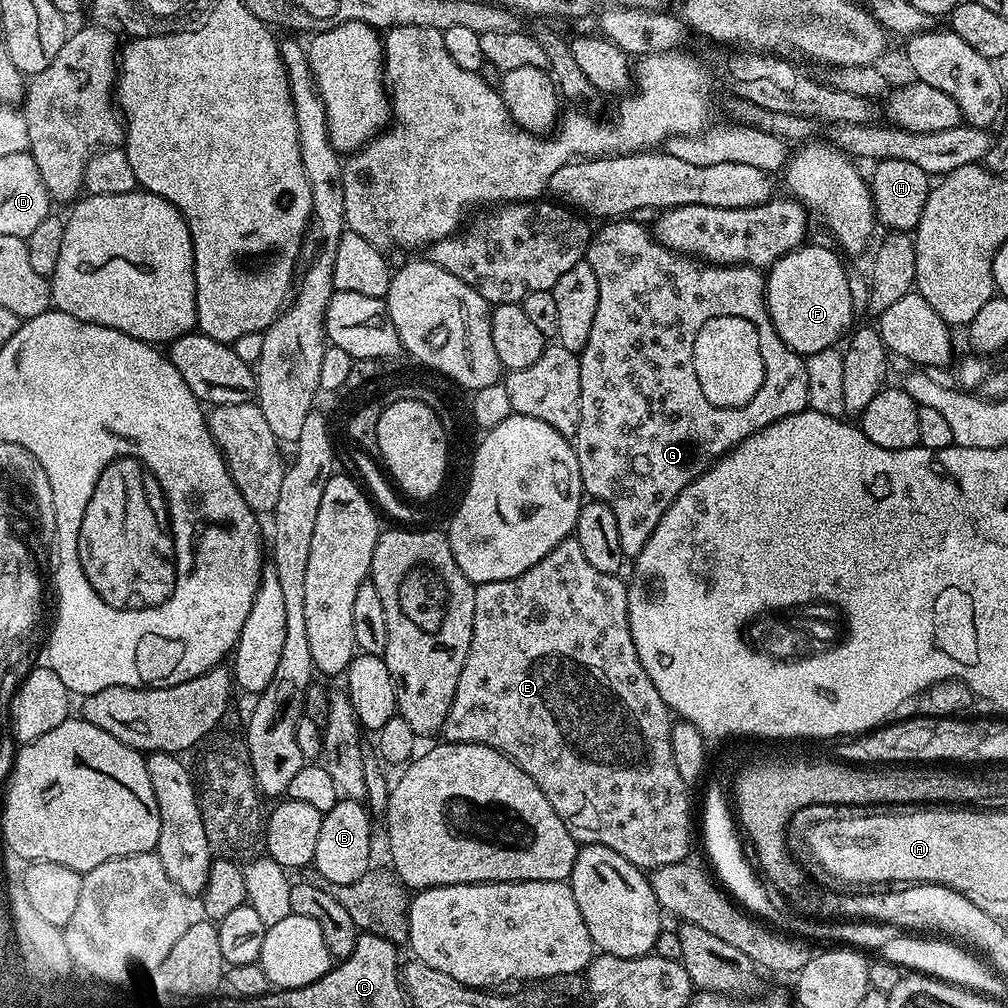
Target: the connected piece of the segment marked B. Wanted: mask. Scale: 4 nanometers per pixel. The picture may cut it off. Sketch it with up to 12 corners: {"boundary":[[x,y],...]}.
{"boundary":[[361,801],[322,815],[312,864],[328,884],[370,871],[372,820]]}

